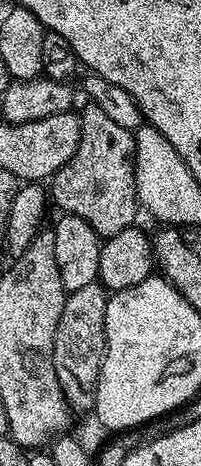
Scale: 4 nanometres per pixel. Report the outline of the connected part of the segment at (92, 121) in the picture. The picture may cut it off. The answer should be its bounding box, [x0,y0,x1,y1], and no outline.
[50,104,137,239]

